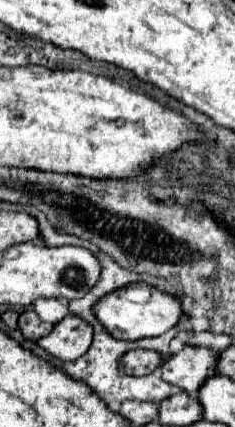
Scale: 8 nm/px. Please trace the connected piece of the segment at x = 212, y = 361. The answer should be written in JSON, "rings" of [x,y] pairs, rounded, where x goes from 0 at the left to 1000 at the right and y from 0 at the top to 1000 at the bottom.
{"rings":[[[783,810],[757,829],[732,829],[732,834],[698,838],[698,848],[681,857],[681,881],[715,899],[740,899],[757,909],[791,909],[809,923],[826,923],[826,918],[843,918],[843,899],[860,899],[860,890],[877,890],[894,881],[894,867],[919,862],[919,843],[928,843],[928,824],[911,824],[894,815]]]}

